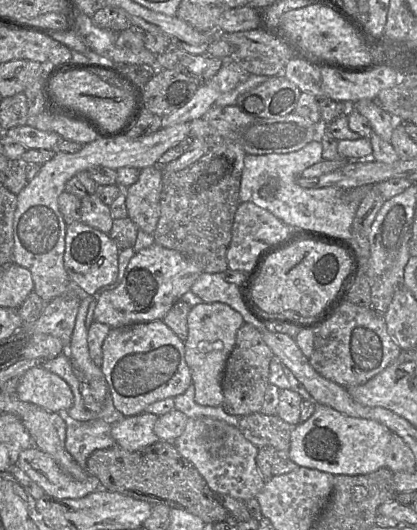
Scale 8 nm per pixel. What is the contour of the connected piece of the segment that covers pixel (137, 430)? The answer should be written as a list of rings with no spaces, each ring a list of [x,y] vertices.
[[[143,412],[132,417],[114,417],[111,436],[115,443],[128,452],[134,452],[159,440],[154,433],[158,416]]]

